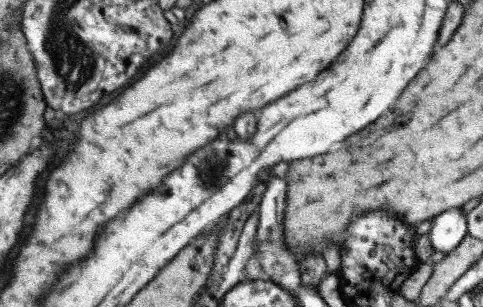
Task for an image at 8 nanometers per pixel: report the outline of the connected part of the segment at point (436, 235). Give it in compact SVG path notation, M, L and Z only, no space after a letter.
M461 208L439 213L432 221L429 241L434 251L449 253L467 235L466 219Z

